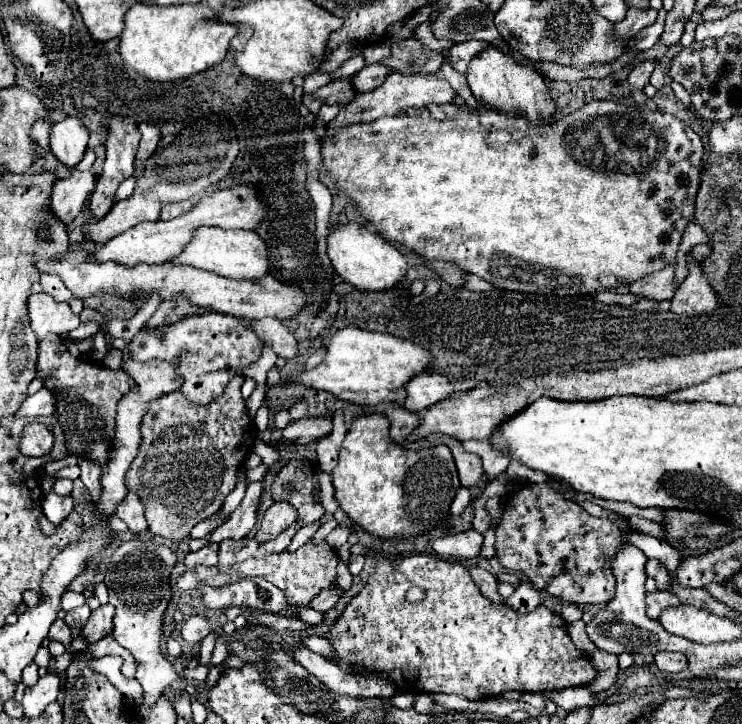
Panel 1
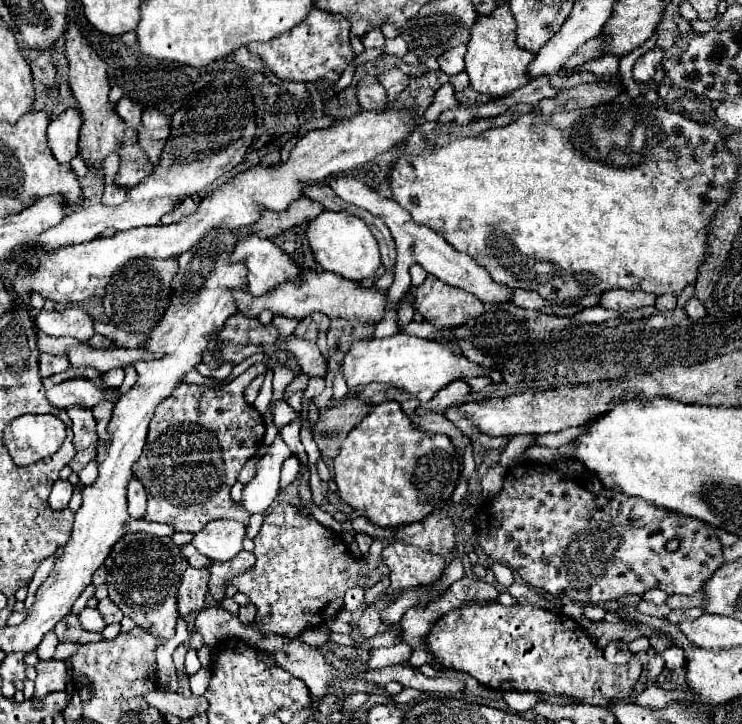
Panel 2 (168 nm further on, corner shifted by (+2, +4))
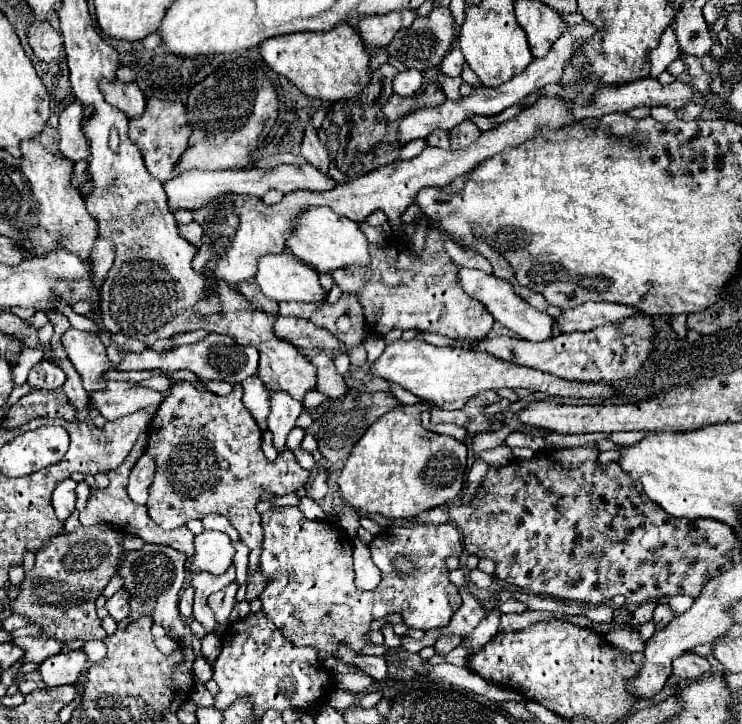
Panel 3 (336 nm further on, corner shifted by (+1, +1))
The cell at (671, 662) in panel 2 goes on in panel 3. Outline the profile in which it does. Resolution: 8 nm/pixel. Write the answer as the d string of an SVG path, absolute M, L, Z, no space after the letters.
M682 654L680 658L674 660L674 674L680 678L688 678L688 680L696 680L704 674L710 672L710 662L698 654Z

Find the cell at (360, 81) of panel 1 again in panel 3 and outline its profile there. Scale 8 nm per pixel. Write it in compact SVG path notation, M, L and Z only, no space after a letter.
M404 70L398 72L394 78L394 94L398 96L414 96L422 86L422 72L418 70Z

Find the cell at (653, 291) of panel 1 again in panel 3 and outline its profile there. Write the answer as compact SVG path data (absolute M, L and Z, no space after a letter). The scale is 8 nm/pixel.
M586 302L572 310L564 310L554 320L558 322L560 332L588 332L608 322L620 322L624 318L630 318L634 312L638 310L630 310L628 306L620 306L620 304Z

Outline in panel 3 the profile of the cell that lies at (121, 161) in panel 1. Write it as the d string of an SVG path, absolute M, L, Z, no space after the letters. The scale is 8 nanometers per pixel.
M100 80L100 92L110 106L118 108L128 118L138 118L144 112L144 94L136 82Z

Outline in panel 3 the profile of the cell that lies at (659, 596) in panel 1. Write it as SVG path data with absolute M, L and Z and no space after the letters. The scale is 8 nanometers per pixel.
M644 602L644 604L640 604L640 606L634 610L634 616L632 616L632 620L630 620L630 626L636 628L636 626L640 626L640 624L650 622L654 608L656 608L654 602Z

